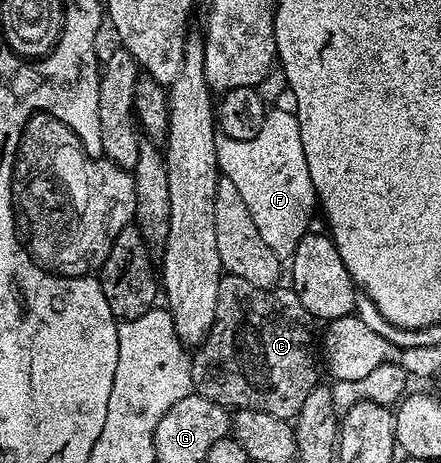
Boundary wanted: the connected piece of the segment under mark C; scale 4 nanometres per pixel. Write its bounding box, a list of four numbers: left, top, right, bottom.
[191,274,317,421]

